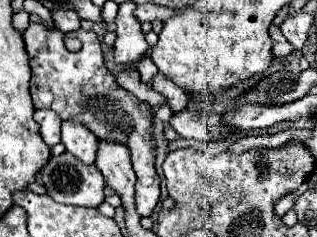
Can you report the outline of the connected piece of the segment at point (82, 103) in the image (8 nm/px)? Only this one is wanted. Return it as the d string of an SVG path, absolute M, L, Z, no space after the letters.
M31 23L29 29L25 31L23 39L25 39L25 49L29 55L29 65L33 69L33 77L31 77L31 99L35 109L53 109L61 119L69 119L69 121L79 121L83 123L93 135L97 135L99 139L109 139L109 141L121 141L127 143L131 149L131 161L133 161L133 169L137 175L137 183L135 183L135 209L139 213L139 217L149 217L159 201L159 177L155 171L155 147L151 141L151 107L143 101L139 101L133 93L125 91L123 87L117 85L117 81L113 79L113 75L107 71L105 63L103 63L103 53L99 49L99 39L93 31L75 31L71 33L71 37L81 39L83 47L81 51L73 53L65 47L65 33L59 29L45 29L39 23Z

